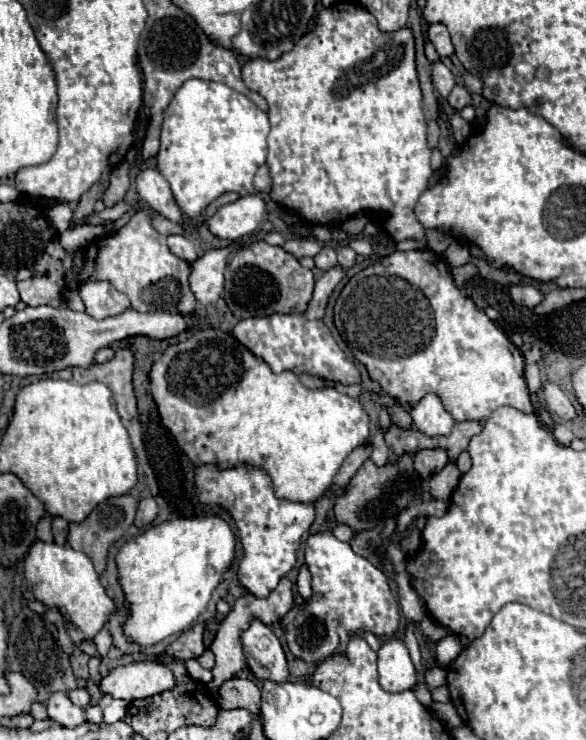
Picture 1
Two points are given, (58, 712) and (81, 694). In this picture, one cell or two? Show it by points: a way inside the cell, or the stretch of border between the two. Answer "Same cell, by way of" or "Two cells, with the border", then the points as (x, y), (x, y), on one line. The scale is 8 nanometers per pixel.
Two cells, with the border (69, 695), (71, 702), (75, 704), (75, 706), (84, 709)

